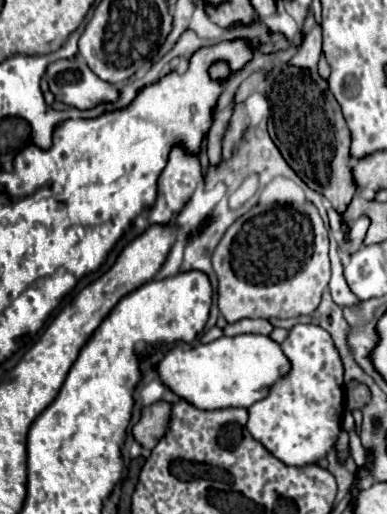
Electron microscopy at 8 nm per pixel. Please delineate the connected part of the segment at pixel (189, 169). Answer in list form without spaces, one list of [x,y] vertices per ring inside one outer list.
[[[174,145],[170,151],[170,157],[168,157],[168,165],[164,167],[164,171],[158,179],[158,197],[156,197],[154,205],[150,207],[148,223],[170,223],[172,215],[184,207],[184,203],[190,199],[190,195],[194,193],[194,189],[198,187],[200,181],[202,181],[202,167],[200,167],[198,155],[188,153],[182,145]]]

